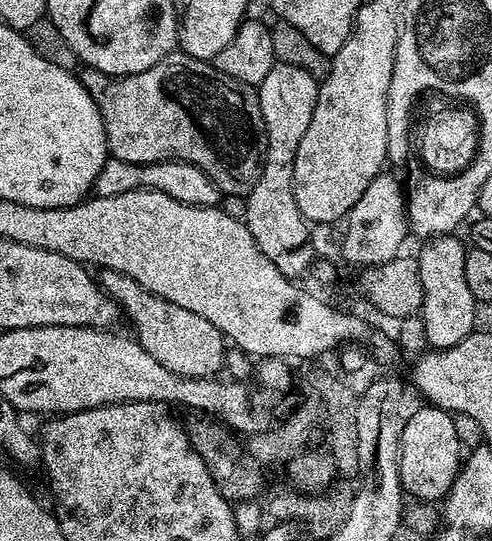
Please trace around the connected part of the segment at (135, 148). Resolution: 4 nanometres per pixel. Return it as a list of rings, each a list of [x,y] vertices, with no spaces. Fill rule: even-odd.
[[[190,57],[175,58],[165,58],[141,73],[114,81],[112,76],[100,71],[83,69],[78,72],[81,85],[99,107],[110,158],[130,163],[163,163],[166,159],[178,159],[204,171],[224,196],[246,197],[253,185],[257,185],[267,154],[267,134],[258,94],[233,77],[222,75],[210,62]]]

